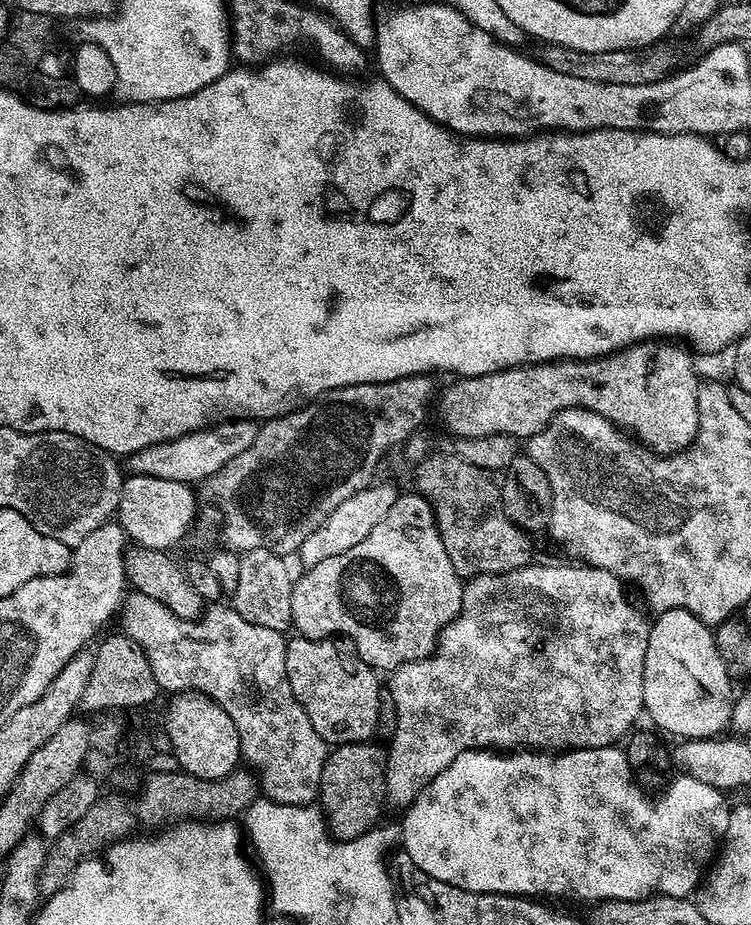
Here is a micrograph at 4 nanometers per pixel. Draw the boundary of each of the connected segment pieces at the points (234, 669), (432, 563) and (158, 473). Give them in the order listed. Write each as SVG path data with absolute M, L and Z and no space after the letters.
M133 591L122 605L122 632L138 642L161 689L169 688L172 694L200 692L230 714L234 730L238 730L243 763L255 773L259 780L259 791L267 799L279 804L311 805L320 794L322 766L328 757L330 745L321 738L318 730L314 730L314 726L310 726L306 710L302 710L298 698L294 698L294 690L290 690L290 678L286 674L285 633L246 622L231 606L216 607L220 606L209 607L198 620L187 620L166 610L162 602Z
M411 494L412 496L397 495L394 506L390 506L386 518L358 542L358 546L350 546L342 554L334 554L334 558L325 558L322 562L315 564L313 568L304 568L301 576L295 577L292 585L293 590L293 618L292 628L299 635L308 636L312 640L323 640L325 638L347 638L351 640L352 645L358 650L362 662L366 662L370 667L377 670L391 670L402 666L406 662L421 660L431 656L436 650L436 642L440 638L440 631L454 619L460 612L462 606L462 594L464 593L464 584L461 576L456 573L454 566L450 566L450 554L446 554L446 546L442 546L442 538L438 534L436 519L432 513L430 502L424 496Z
M224 420L221 424L210 424L206 428L199 428L197 432L182 434L182 438L174 438L170 442L158 442L154 446L146 446L142 450L133 452L127 457L127 471L133 476L150 476L152 478L170 478L170 482L182 482L193 486L208 480L215 472L220 470L234 454L254 446L258 424L254 420Z

